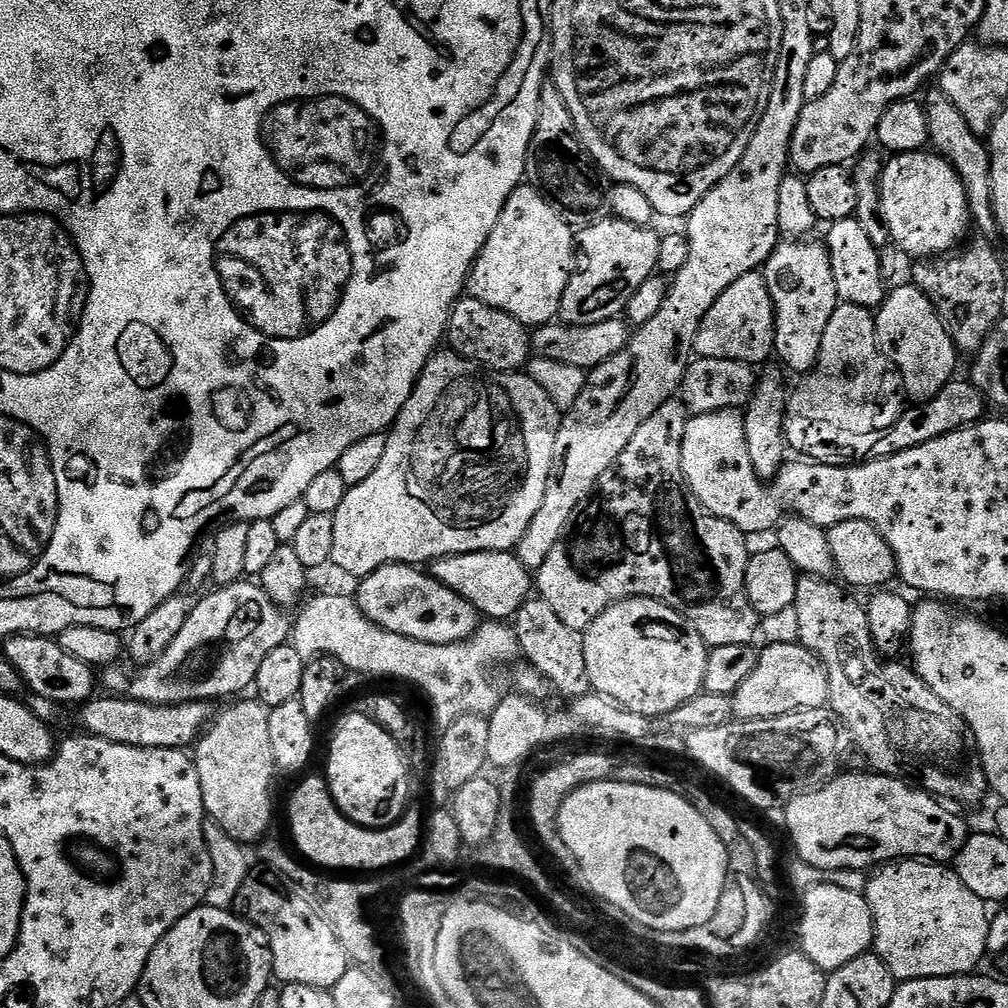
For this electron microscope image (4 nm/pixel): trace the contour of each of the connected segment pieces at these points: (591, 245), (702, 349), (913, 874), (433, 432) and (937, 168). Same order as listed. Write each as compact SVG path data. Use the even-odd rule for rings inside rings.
M601 218L595 224L589 224L581 227L578 232L578 239L574 244L574 271L572 277L568 279L566 290L562 294L562 302L560 303L559 319L565 324L573 324L574 326L594 326L598 322L606 322L607 320L617 319L627 309L630 298L634 298L634 294L638 290L638 286L642 286L642 282L646 282L657 271L656 263L658 262L658 246L660 245L660 236L652 233L651 227L643 228L642 226L634 226L630 222L622 222L615 218Z
M755 271L738 278L738 282L734 282L734 286L727 288L718 298L718 302L714 302L714 306L710 306L706 318L702 318L700 323L694 352L697 357L726 358L727 360L737 360L753 366L760 366L765 363L763 360L768 355L770 357L773 355L775 347L776 311L772 305L770 290L766 286L763 275L759 271Z
M905 858L899 862L889 862L872 874L866 895L876 927L874 952L895 980L903 982L943 976L967 976L979 969L976 967L983 962L988 952L986 934L990 912L984 909L987 908L985 901L980 900L974 890L964 885L955 870L940 862Z
M440 350L428 361L422 370L420 379L416 381L414 390L402 406L398 418L387 433L386 454L382 454L382 462L378 462L378 470L366 478L358 486L348 489L346 498L342 498L342 506L332 513L334 522L334 550L331 567L341 568L348 576L363 578L378 570L383 564L410 564L424 566L444 556L457 556L471 552L511 552L516 543L526 534L526 526L530 526L530 518L538 514L538 506L542 506L542 498L546 494L546 482L553 479L552 455L554 454L554 438L560 429L562 413L554 406L552 399L534 382L531 375L518 372L490 372L472 360L451 350Z
M932 150L901 152L889 160L892 161L883 165L880 174L880 217L888 227L891 243L911 258L935 258L961 247L969 235L968 228L970 232L970 217L962 180L950 162Z

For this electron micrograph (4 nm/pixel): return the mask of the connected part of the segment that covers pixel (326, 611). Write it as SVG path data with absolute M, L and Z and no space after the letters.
M351 595L316 596L308 605L306 604L295 613L296 620L294 616L294 623L290 628L290 643L298 650L298 654L306 658L333 656L338 658L338 662L342 662L342 666L349 672L360 671L369 678L397 676L400 680L409 680L410 683L417 684L428 695L428 700L432 703L432 712L436 715L437 725L441 729L450 726L450 722L454 722L454 718L462 714L471 712L479 716L491 714L502 699L502 692L496 689L496 684L492 681L492 671L499 664L511 665L520 656L520 644L516 641L515 627L499 620L481 623L471 636L453 644L427 644L421 640L411 640L388 632L370 622L370 618L362 614L362 610Z

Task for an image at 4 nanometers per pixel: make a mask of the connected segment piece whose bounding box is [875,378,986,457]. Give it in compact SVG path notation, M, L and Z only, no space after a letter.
M953 378L934 398L905 407L898 422L894 422L894 426L879 437L880 445L877 446L875 455L877 457L893 456L922 446L934 438L942 438L959 428L968 428L972 424L978 424L985 419L984 408L986 409L985 398L972 383L967 379Z

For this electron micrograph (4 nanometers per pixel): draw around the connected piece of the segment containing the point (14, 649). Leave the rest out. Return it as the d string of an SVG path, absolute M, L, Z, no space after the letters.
M17 634L9 636L3 641L2 654L14 666L14 670L18 670L23 687L27 691L43 696L46 699L52 699L54 702L63 706L76 704L75 706L83 706L93 699L92 692L98 688L98 676L91 664L86 662L78 662L78 658L70 658L70 654L66 654L66 650L62 650L59 639L53 638L48 634Z

